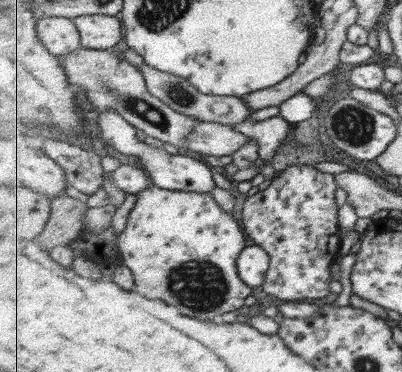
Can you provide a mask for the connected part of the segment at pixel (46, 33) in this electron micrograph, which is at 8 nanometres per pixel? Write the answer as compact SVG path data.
M39 16L37 30L54 55L69 55L82 46L80 30L71 18Z

